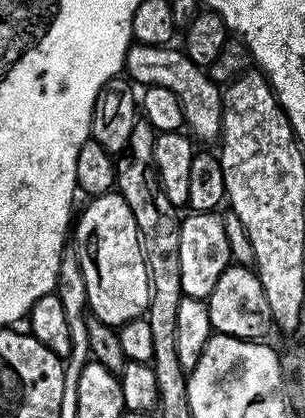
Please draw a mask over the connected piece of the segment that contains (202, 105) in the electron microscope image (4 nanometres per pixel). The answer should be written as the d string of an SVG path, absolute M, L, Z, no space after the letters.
M136 42L128 47L128 54L124 57L124 70L133 83L141 82L141 87L170 88L170 92L178 96L178 104L182 104L184 126L190 131L191 137L215 143L220 137L222 108L224 107L221 87L208 75L205 67L194 64L194 60L190 60L183 49L176 47L175 50L174 47L175 45L172 44L151 46L148 42Z

